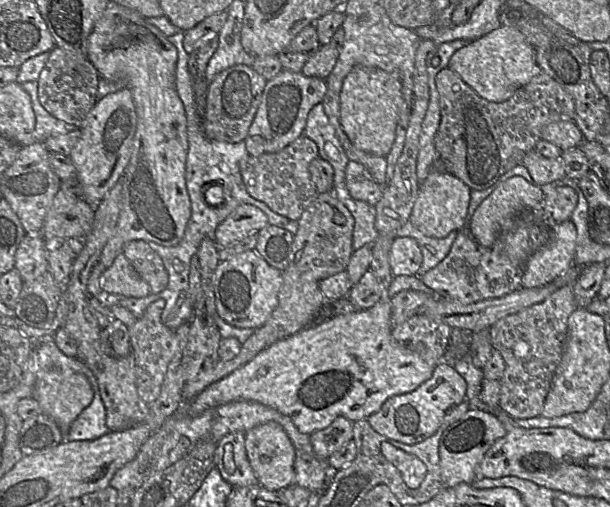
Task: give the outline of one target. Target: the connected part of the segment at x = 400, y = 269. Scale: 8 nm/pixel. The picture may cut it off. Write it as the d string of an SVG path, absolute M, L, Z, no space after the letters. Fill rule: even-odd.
M399 236L392 242L389 264L393 276L419 276L422 253L417 241L411 237Z

